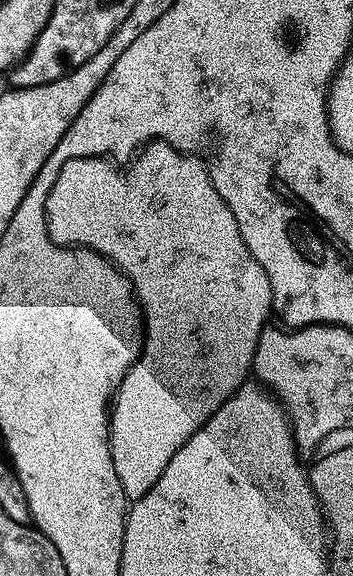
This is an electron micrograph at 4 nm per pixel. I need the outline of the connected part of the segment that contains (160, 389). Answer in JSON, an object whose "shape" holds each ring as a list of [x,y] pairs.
{"shape":[[[155,139],[148,143],[137,155],[137,160],[125,171],[111,163],[103,156],[73,157],[64,159],[60,163],[57,183],[50,189],[50,230],[55,238],[67,245],[76,248],[91,249],[114,257],[121,265],[122,271],[133,280],[135,297],[139,299],[139,308],[143,312],[143,349],[138,351],[136,360],[123,377],[123,382],[115,391],[113,405],[109,410],[109,437],[111,440],[111,455],[113,468],[117,468],[117,480],[123,489],[123,495],[129,500],[145,496],[157,480],[161,480],[161,472],[165,472],[165,464],[177,456],[177,448],[181,448],[193,436],[193,432],[200,430],[239,390],[240,386],[248,381],[255,365],[257,340],[261,340],[263,327],[268,325],[267,313],[272,313],[271,285],[269,276],[265,276],[265,268],[253,260],[249,248],[245,248],[245,240],[241,240],[241,228],[237,228],[237,220],[233,220],[233,212],[221,200],[217,188],[213,188],[213,180],[206,163],[194,153],[183,151],[172,146],[166,139]]]}

